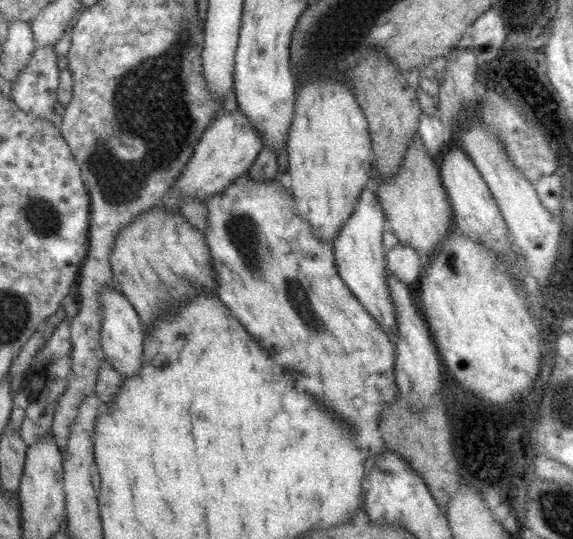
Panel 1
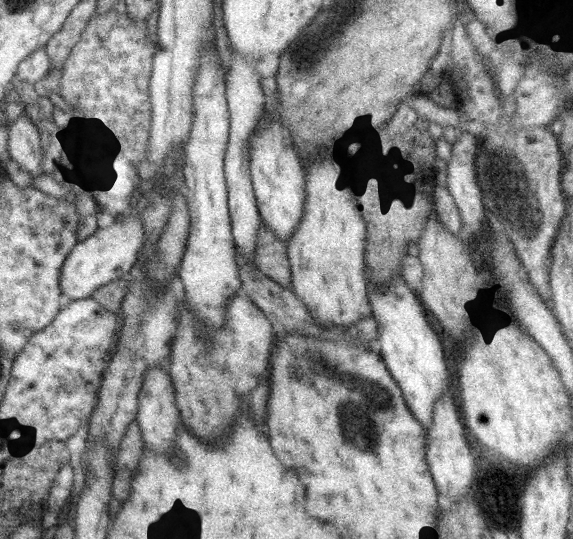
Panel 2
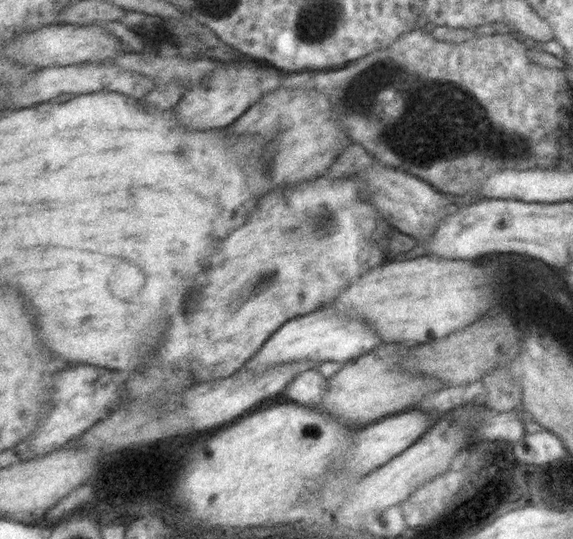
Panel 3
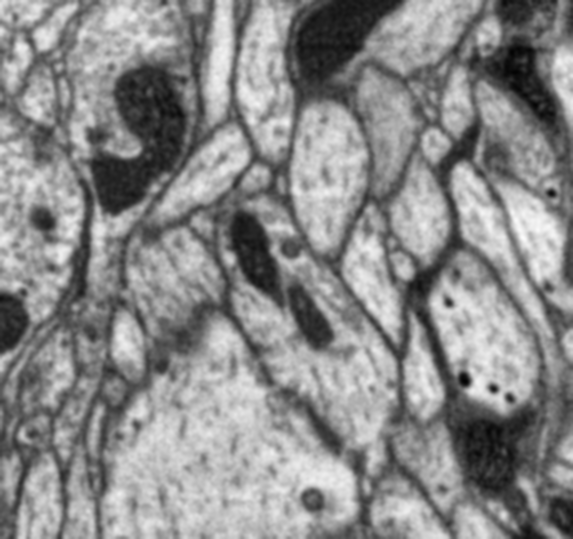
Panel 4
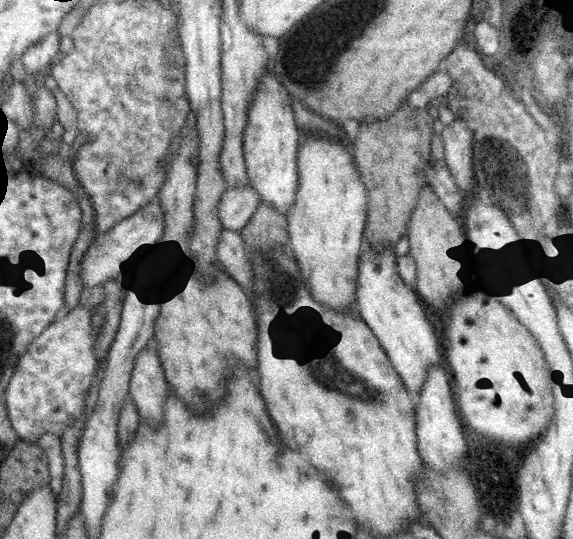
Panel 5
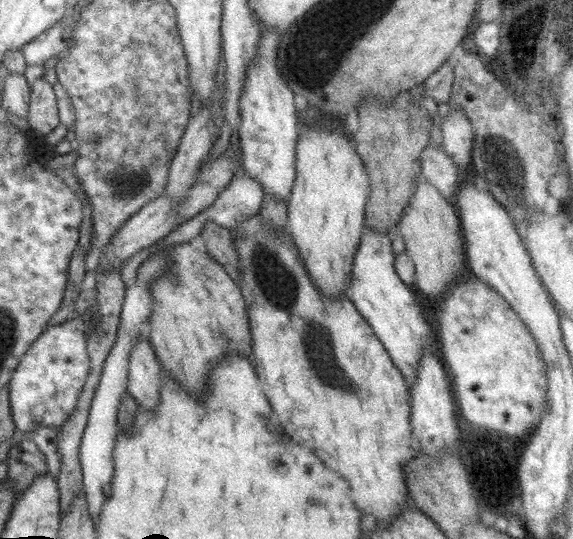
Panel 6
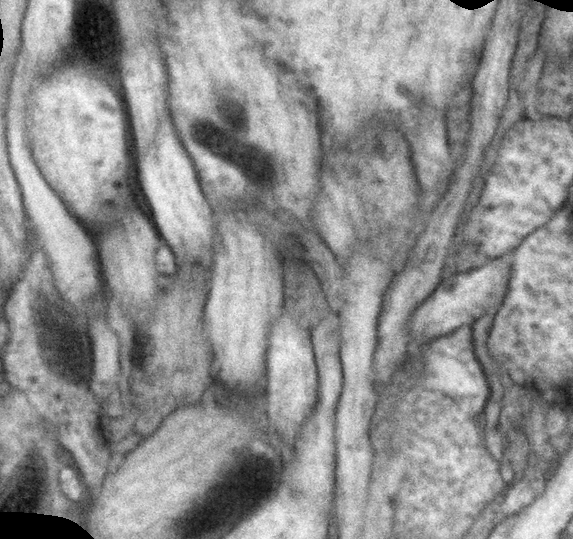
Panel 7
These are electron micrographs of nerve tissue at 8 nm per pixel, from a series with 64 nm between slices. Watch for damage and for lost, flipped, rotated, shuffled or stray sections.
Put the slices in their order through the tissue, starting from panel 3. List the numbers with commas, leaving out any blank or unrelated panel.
3, 1, 4, 6, 5, 7, 2

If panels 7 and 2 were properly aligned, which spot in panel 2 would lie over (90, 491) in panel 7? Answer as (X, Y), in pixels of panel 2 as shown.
(464, 32)

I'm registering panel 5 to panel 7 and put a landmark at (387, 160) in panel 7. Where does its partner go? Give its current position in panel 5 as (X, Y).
(195, 387)

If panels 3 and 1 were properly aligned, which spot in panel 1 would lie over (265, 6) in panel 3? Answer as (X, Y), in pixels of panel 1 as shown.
(22, 267)

